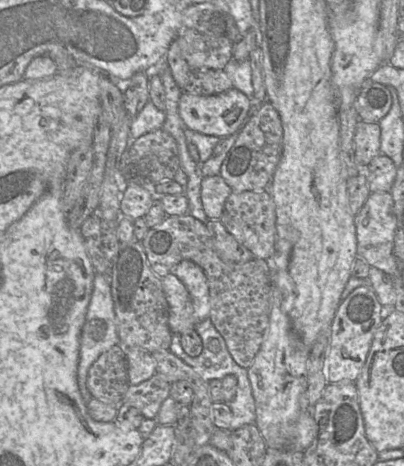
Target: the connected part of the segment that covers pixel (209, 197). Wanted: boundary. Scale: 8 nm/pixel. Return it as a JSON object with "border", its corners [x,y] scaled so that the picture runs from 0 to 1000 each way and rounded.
{"border":[[[545,376],[502,380],[498,425],[515,470],[545,472],[557,433],[572,414],[569,399]]]}

